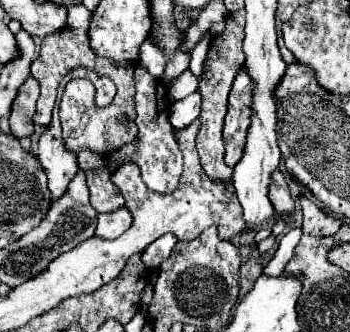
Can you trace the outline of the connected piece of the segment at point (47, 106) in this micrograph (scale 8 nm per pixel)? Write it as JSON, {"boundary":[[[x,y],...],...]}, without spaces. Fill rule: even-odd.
{"boundary":[[[62,28],[50,36],[44,38],[42,46],[40,46],[40,54],[38,58],[32,62],[32,70],[30,74],[38,80],[40,84],[40,98],[38,98],[38,110],[34,114],[34,122],[38,126],[48,126],[50,124],[50,114],[55,106],[57,97],[57,88],[60,78],[64,74],[68,74],[74,66],[86,66],[86,68],[94,68],[98,74],[108,76],[110,78],[110,58],[100,58],[90,50],[88,44],[88,32],[84,30],[72,30],[72,28]]]}

